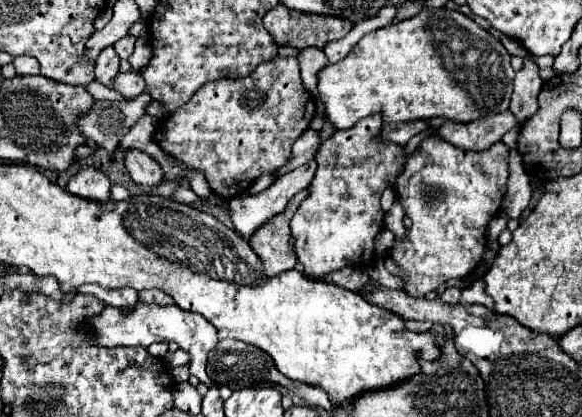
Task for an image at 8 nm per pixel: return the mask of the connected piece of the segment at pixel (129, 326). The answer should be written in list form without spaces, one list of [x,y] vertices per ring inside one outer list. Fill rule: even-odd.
[[[140,302],[138,308],[134,308],[130,314],[122,314],[118,308],[106,306],[100,314],[86,318],[82,328],[88,334],[90,342],[96,346],[144,346],[148,348],[154,342],[176,342],[182,350],[190,354],[190,366],[192,366],[190,374],[194,374],[206,386],[212,386],[210,376],[206,376],[206,362],[208,362],[208,354],[218,344],[218,336],[216,336],[214,326],[196,312],[186,312],[178,306],[156,306],[156,304],[148,306]]]

